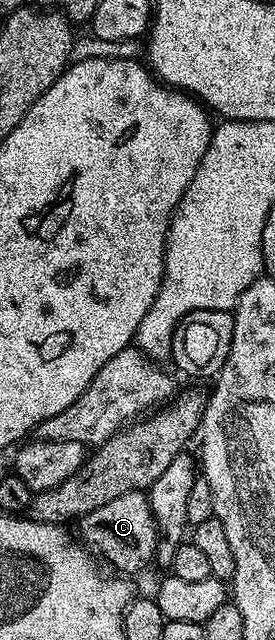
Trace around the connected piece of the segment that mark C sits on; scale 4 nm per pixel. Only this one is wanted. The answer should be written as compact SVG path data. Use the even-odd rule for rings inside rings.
M140 489L127 491L127 495L119 495L119 499L111 499L111 503L91 511L80 519L79 526L82 537L80 540L94 554L102 553L117 568L114 570L122 574L137 573L148 561L154 560L157 552L157 524L148 496Z

